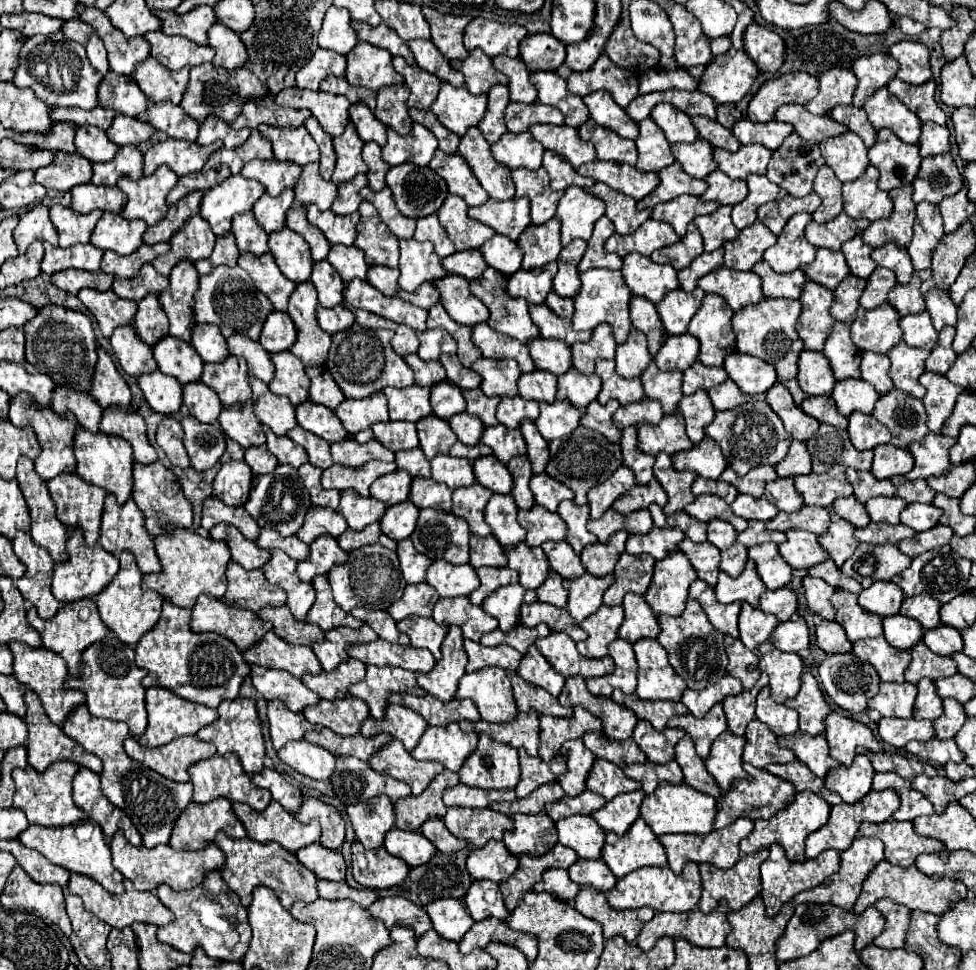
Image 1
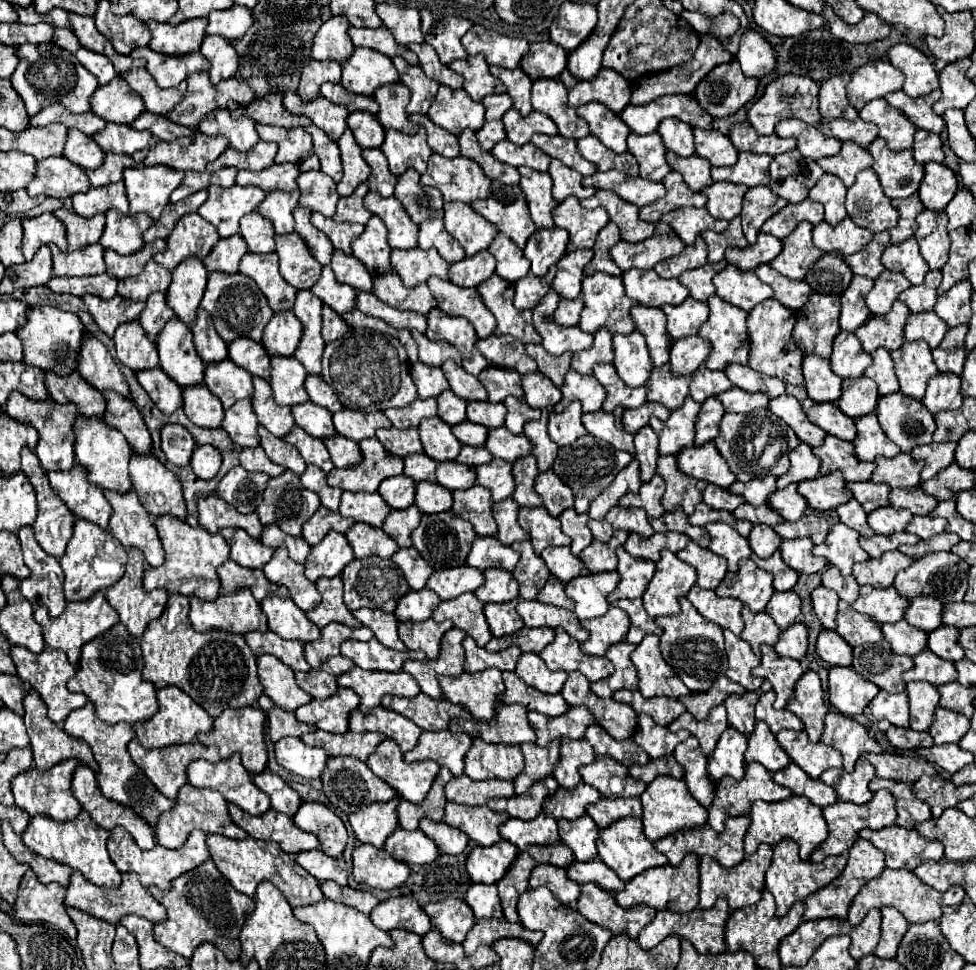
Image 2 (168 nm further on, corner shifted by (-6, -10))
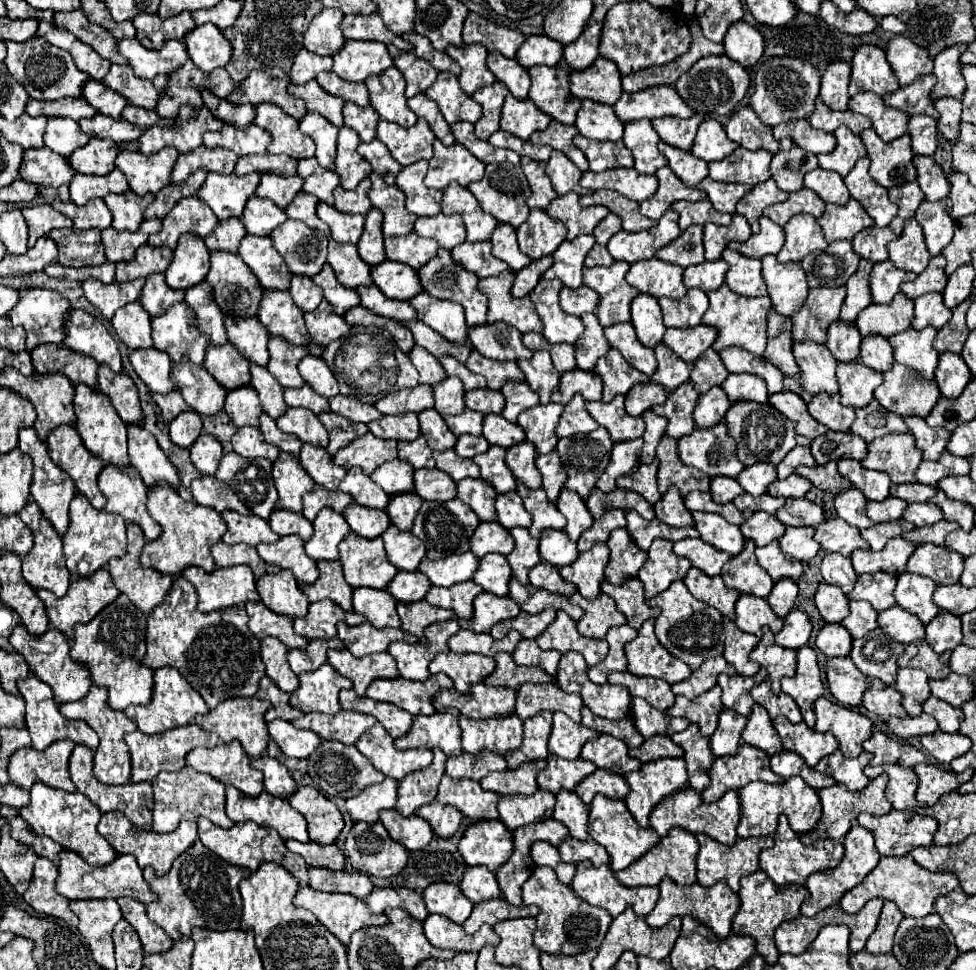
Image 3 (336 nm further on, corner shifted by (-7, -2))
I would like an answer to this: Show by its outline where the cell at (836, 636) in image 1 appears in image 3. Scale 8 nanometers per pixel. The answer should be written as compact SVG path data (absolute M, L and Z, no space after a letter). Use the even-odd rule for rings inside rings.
M827 623L817 635L817 647L829 657L847 657L851 651L851 633L841 623Z

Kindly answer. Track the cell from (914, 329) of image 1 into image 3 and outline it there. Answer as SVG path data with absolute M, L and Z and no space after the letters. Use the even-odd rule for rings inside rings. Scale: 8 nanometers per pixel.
M925 293L915 299L913 329L925 329L929 325L941 329L951 319L951 309L945 307L941 293Z

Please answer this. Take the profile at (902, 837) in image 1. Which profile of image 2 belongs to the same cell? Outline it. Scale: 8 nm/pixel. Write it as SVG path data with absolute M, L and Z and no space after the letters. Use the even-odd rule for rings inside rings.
M898 825L880 831L862 829L860 837L868 839L886 855L888 869L914 871L918 863L938 861L944 857L944 847L938 841L924 839L916 829L902 829Z

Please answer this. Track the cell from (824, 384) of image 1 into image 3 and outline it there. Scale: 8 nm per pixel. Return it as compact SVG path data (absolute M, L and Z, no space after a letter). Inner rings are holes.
M811 341L793 343L793 355L801 369L799 381L805 391L809 391L811 395L817 395L821 391L825 393L839 391L837 377L835 377L837 361L825 343L823 345Z

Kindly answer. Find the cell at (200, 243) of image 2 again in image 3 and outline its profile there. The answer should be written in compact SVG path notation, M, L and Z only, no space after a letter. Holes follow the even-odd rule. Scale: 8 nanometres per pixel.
M183 197L163 219L161 231L149 235L149 245L155 245L155 247L165 245L175 249L177 239L183 233L207 237L217 223L219 219L213 215L207 203L199 201L199 197Z

